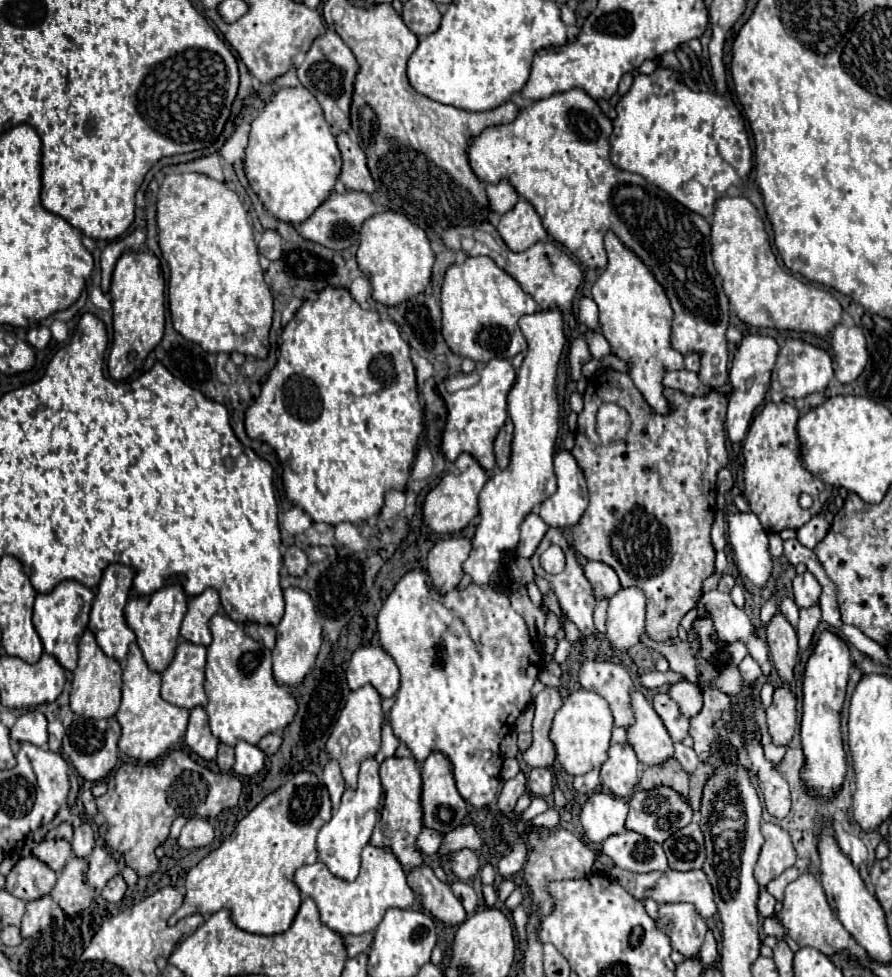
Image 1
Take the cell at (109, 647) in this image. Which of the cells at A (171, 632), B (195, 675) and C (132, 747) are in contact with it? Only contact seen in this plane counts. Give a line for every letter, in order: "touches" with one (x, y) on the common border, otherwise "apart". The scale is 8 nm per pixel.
A: touches (126, 620)
B: apart
C: touches (128, 652)

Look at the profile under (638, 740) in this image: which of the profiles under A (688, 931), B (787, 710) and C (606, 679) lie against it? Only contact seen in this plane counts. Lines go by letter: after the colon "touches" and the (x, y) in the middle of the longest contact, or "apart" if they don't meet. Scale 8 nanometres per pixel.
A: apart
B: apart
C: touches (632, 708)

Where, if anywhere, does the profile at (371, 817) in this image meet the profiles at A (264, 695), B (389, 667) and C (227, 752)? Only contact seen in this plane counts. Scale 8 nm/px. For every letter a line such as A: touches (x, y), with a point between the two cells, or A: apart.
A: apart
B: apart
C: apart

